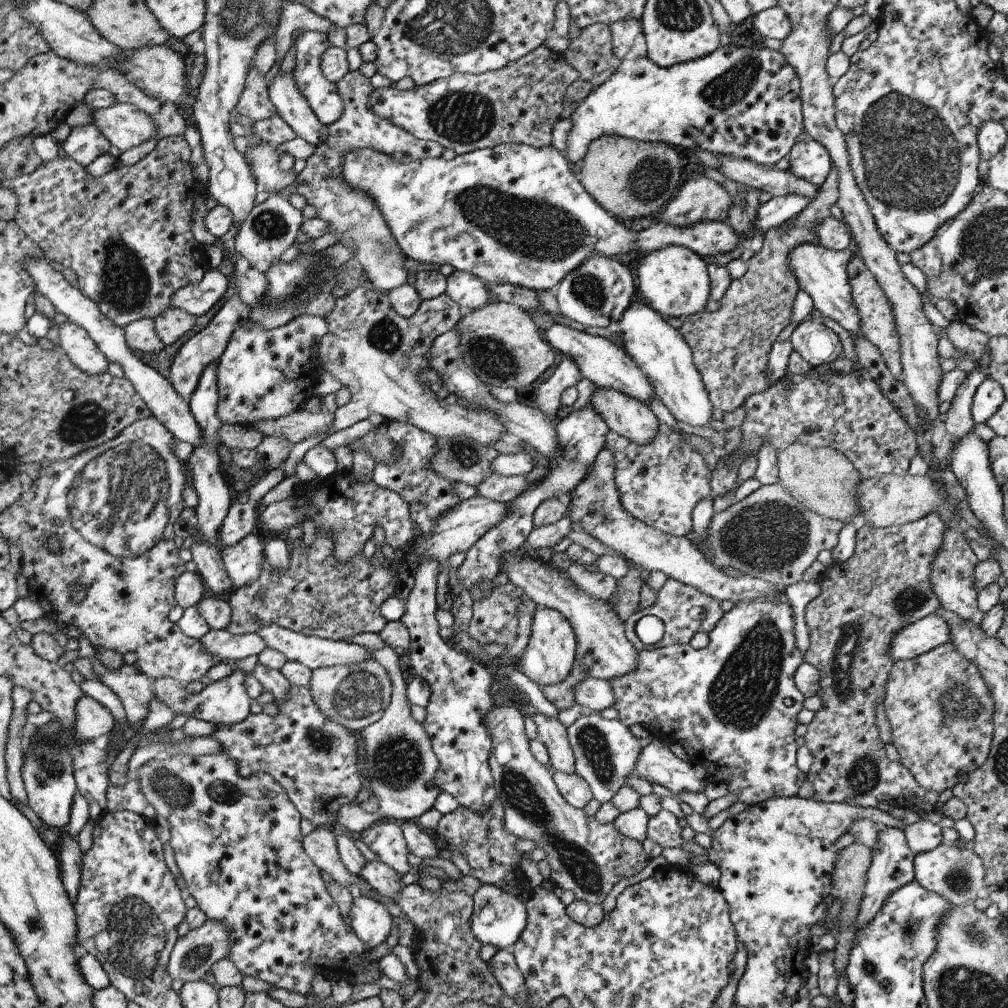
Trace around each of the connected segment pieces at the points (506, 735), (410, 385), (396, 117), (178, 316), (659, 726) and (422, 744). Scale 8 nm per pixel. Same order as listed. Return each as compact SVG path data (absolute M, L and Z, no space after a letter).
M504 698L491 708L486 724L493 738L494 748L490 756L490 765L495 779L497 798L504 805L505 830L518 838L534 840L537 847L544 848L547 854L546 860L551 866L549 881L554 887L570 890L575 894L576 899L586 903L601 904L619 880L630 878L640 870L644 870L647 854L642 849L641 842L621 835L612 823L600 824L595 817L587 815L583 809L574 808L566 802L557 789L553 776L532 754L530 740L524 731L524 717L520 713L517 702Z
M359 286L355 290L347 291L343 297L336 298L333 309L324 316L328 324L328 332L319 342L319 356L326 372L336 377L348 390L351 399L348 404L337 407L331 427L325 433L316 433L308 438L303 438L299 443L292 444L289 457L283 466L286 477L294 474L298 462L303 460L303 455L312 447L319 445L326 437L335 432L347 429L353 424L359 423L374 412L384 416L387 422L398 421L409 423L420 430L431 434L433 437L467 436L484 446L493 447L495 442L501 439L500 434L506 432L501 420L492 411L478 409L472 404L458 400L450 405L445 399L441 400L423 382L418 380L418 374L422 369L430 366L431 348L440 335L451 331L457 326L465 311L454 302L446 293L433 299L421 301L418 310L410 317L400 316L395 308L392 308L390 296L385 292L373 289L371 286Z
M540 45L526 56L495 71L479 75L456 73L407 91L398 90L392 84L381 87L370 96L370 107L378 116L412 133L416 138L436 141L446 150L455 150L458 155L498 147L504 143L524 143L542 148L551 144L551 127L561 119L560 114L564 110L563 96L578 78L578 71L568 64L562 54Z
M168 307L162 315L156 316L153 320L160 340L163 340L165 346L168 346L180 340L188 330L192 330L196 317L185 310Z
M780 589L779 595L773 600L756 599L750 602L737 602L735 606L723 614L718 624L709 632L709 643L700 650L692 648L689 644L675 644L665 647L645 648L641 647L638 652L638 665L636 668L624 676L611 678L615 701L614 708L618 710L617 719L624 726L640 724L648 730L655 738L666 742L685 742L691 748L690 762L702 765L707 776L715 782L725 782L729 793L736 797L738 801L744 802L748 807L760 804L774 797L796 797L800 786L804 784L807 775L796 767L796 725L798 720L796 715L805 708L803 705L805 696L796 688L793 679L796 669L804 662L803 654L796 648L796 638L794 637L794 615L789 598L784 589Z
M390 645L372 652L372 658L380 663L385 662L388 666L388 672L392 682L394 682L395 692L394 698L388 706L383 718L372 723L370 727L363 728L360 731L360 736L363 736L364 746L366 746L366 754L364 754L366 769L364 770L366 779L369 780L373 794L378 797L379 809L374 814L366 813L362 810L358 803L345 804L337 812L336 828L340 831L347 832L351 835L354 832L365 831L369 826L372 826L379 820L395 818L396 820L416 821L426 811L434 808L438 802L438 796L441 793L440 787L435 780L436 771L439 770L439 757L436 756L434 746L431 744L431 737L428 736L427 729L423 727L423 723L417 721L411 713L411 705L407 697L406 680L402 677L401 666L399 660L402 653L393 649Z

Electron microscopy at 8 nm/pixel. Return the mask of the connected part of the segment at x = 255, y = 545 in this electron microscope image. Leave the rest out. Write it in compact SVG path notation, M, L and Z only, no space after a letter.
M253 532L238 544L222 548L222 560L233 589L246 587L259 578L265 560L264 550L266 546Z

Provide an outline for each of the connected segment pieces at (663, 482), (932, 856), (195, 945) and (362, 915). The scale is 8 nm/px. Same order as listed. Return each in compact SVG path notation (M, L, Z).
M660 423L651 443L639 445L617 432L608 431L605 446L614 455L615 485L620 502L630 516L663 533L690 536L692 510L700 499L712 496L711 471L700 452L684 441L684 435Z
M942 844L934 850L915 855L913 860L915 879L926 890L943 896L952 907L973 904L985 884L985 866L980 856L972 849L961 849L956 845Z
M207 921L197 929L190 929L188 934L178 937L170 953L168 972L174 980L182 982L199 981L206 978L211 971L211 966L223 958L228 958L229 938L225 924L220 921Z
M364 896L353 899L348 922L360 940L370 948L376 948L386 941L392 930L392 916L388 910L376 899Z

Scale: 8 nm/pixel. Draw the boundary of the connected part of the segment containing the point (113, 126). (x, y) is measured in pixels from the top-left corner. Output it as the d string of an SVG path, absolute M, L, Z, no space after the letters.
M114 103L105 109L92 109L92 112L92 124L122 152L158 135L158 126L152 117L133 104Z

